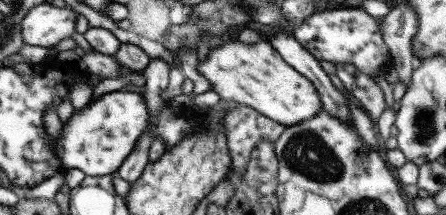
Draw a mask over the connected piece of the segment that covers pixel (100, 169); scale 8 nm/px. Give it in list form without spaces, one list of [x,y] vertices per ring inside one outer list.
[[[116,90],[88,102],[63,124],[58,140],[50,136],[54,145],[52,153],[60,159],[57,174],[65,175],[69,169],[80,169],[87,176],[103,176],[117,171],[146,130],[148,118],[146,99],[138,92]]]

